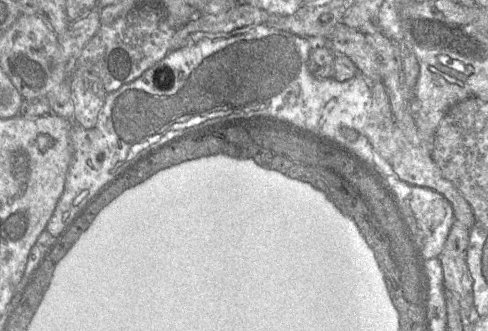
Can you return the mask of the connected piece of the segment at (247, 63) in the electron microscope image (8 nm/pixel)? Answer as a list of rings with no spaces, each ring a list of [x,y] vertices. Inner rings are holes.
[[[260,24],[243,34],[223,39],[203,39],[170,51],[140,77],[107,93],[93,128],[85,129],[75,122],[72,124],[72,159],[63,192],[45,230],[56,237],[105,183],[142,155],[172,138],[215,122],[264,115],[288,121],[298,128],[336,143],[369,165],[392,190],[422,256],[426,260],[439,257],[455,221],[451,203],[430,188],[401,180],[390,163],[373,147],[364,129],[365,120],[372,122],[371,83],[360,73],[343,82],[334,78],[314,77],[308,67],[311,50],[308,39]]]

